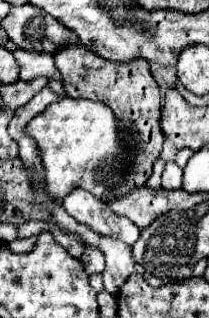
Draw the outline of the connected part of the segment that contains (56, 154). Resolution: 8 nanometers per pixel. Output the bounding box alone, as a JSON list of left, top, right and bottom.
[27,97,131,201]

